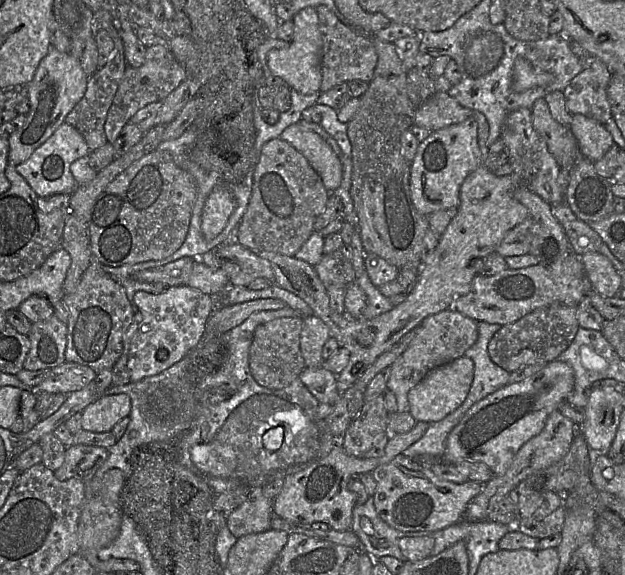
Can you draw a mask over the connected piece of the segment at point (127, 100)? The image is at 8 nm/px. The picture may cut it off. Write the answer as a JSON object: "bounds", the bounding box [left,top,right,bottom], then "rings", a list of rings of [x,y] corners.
{"bounds":[104,42,187,144],"rings":[[[166,42],[148,47],[145,62],[140,67],[128,66],[115,94],[104,125],[107,141],[114,144],[123,127],[139,110],[155,102],[163,101],[187,78],[180,64]]]}

